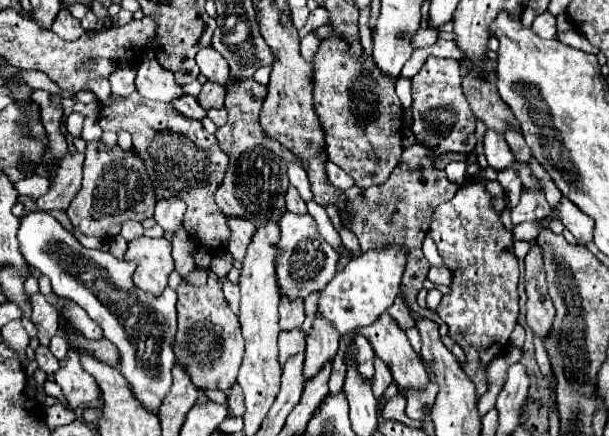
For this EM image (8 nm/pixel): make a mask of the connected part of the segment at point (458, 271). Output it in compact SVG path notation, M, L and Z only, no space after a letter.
M475 182L463 186L449 202L443 202L435 208L429 226L429 236L437 244L439 256L443 258L445 266L453 272L451 294L443 296L437 312L441 320L449 326L449 336L465 350L467 362L461 366L467 372L467 376L475 382L477 394L483 394L487 390L487 366L501 352L501 348L507 346L519 316L519 264L517 256L513 254L513 234L503 228L499 214L491 208L491 194L485 190L485 184Z

